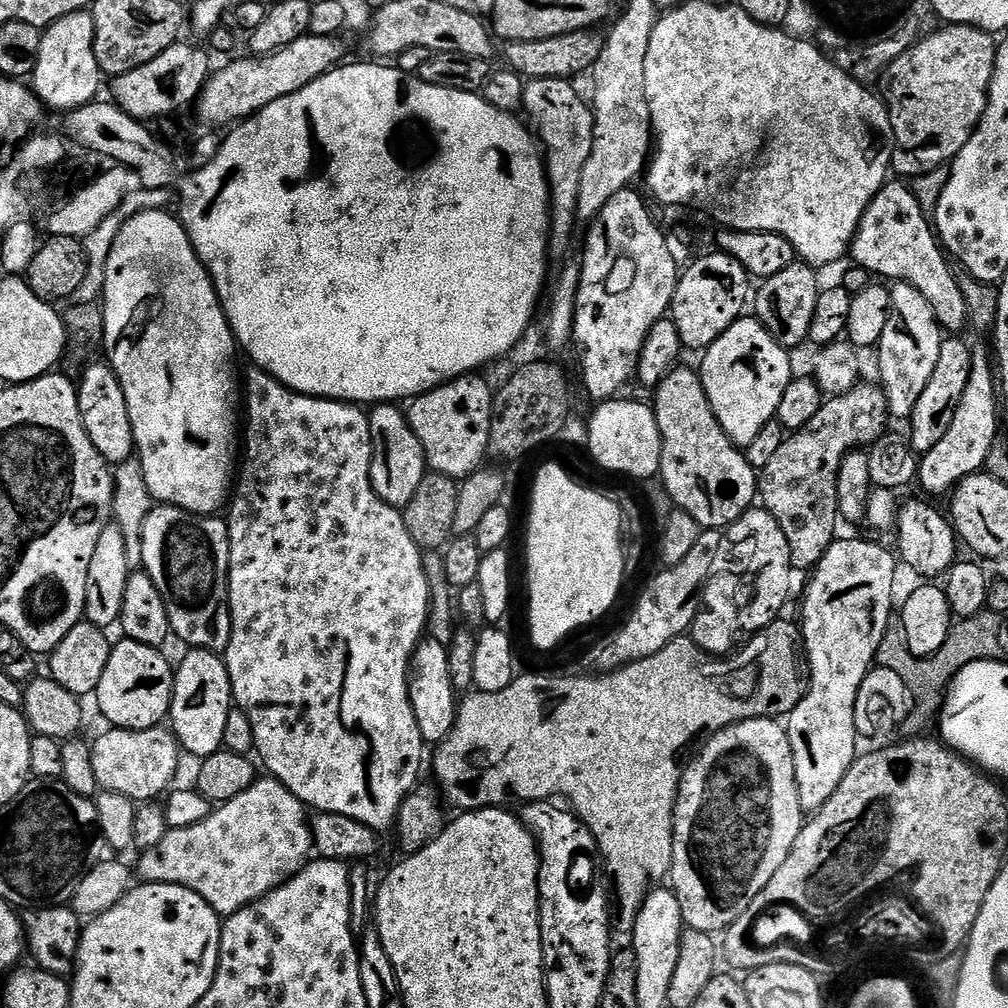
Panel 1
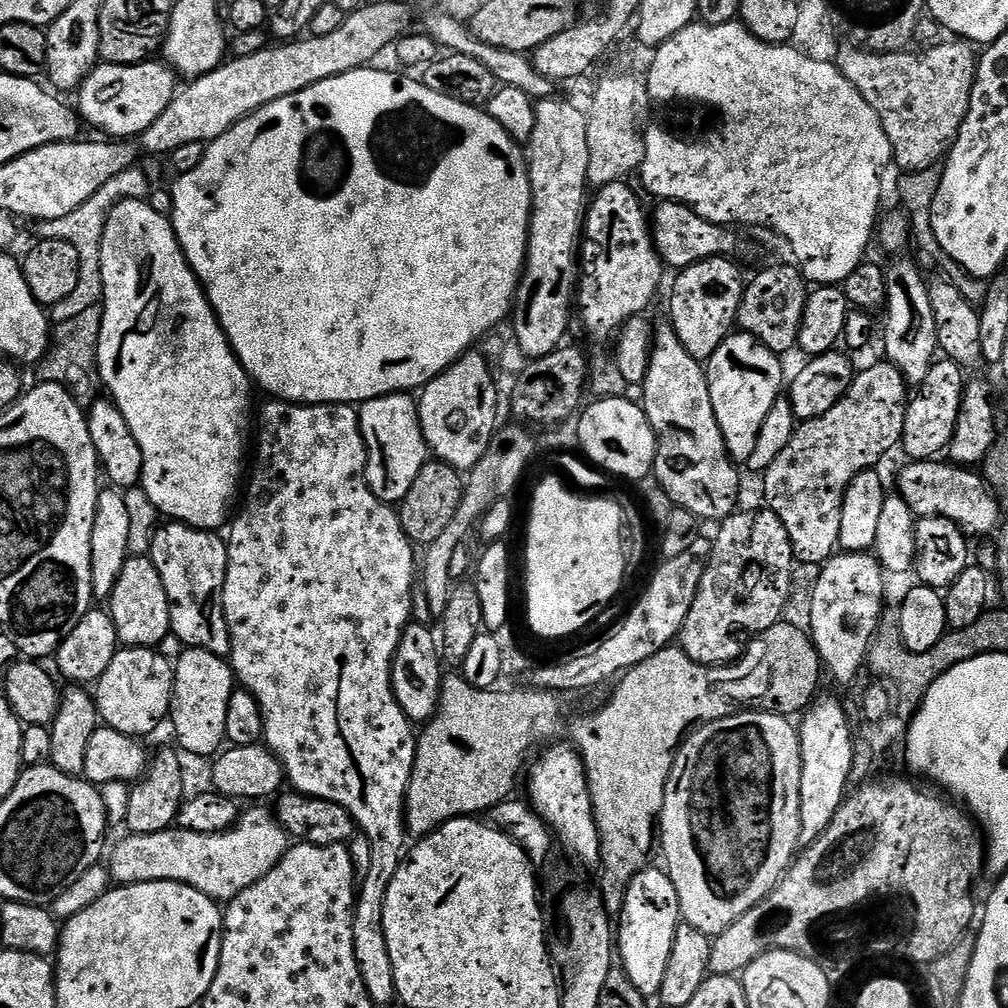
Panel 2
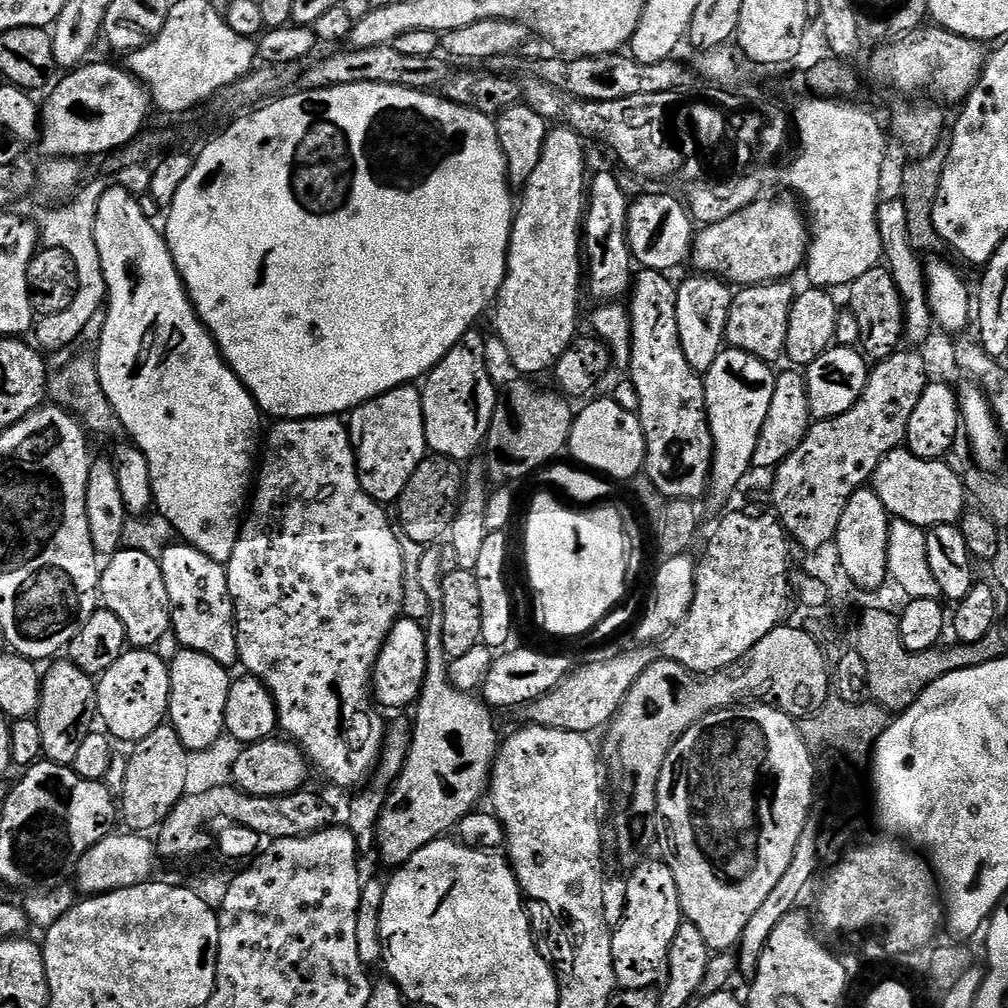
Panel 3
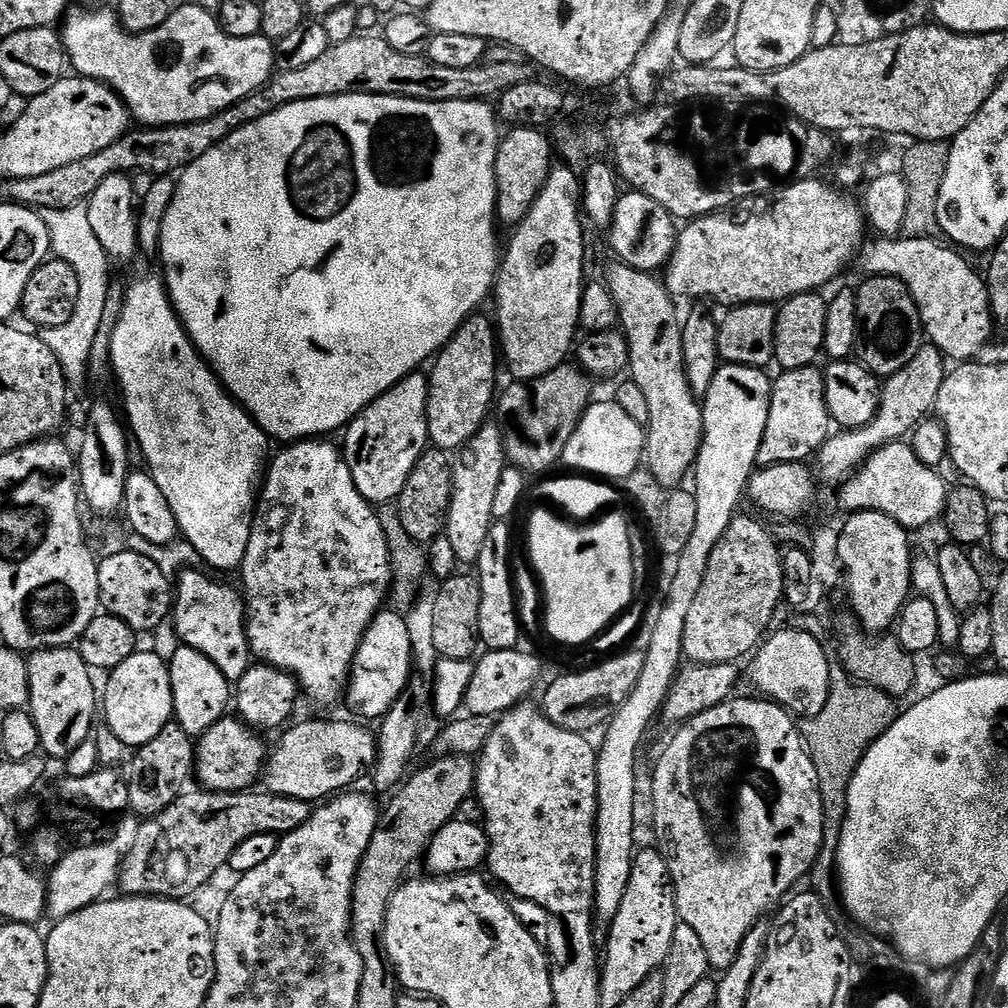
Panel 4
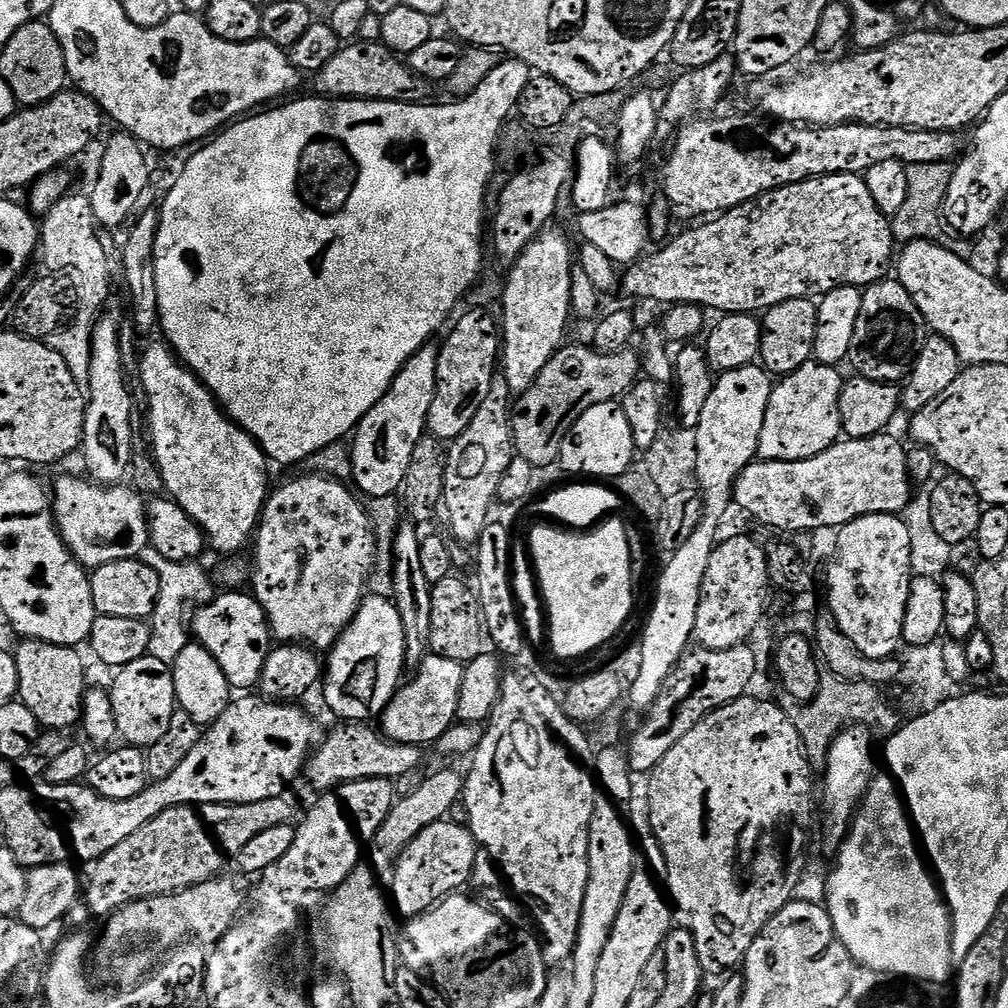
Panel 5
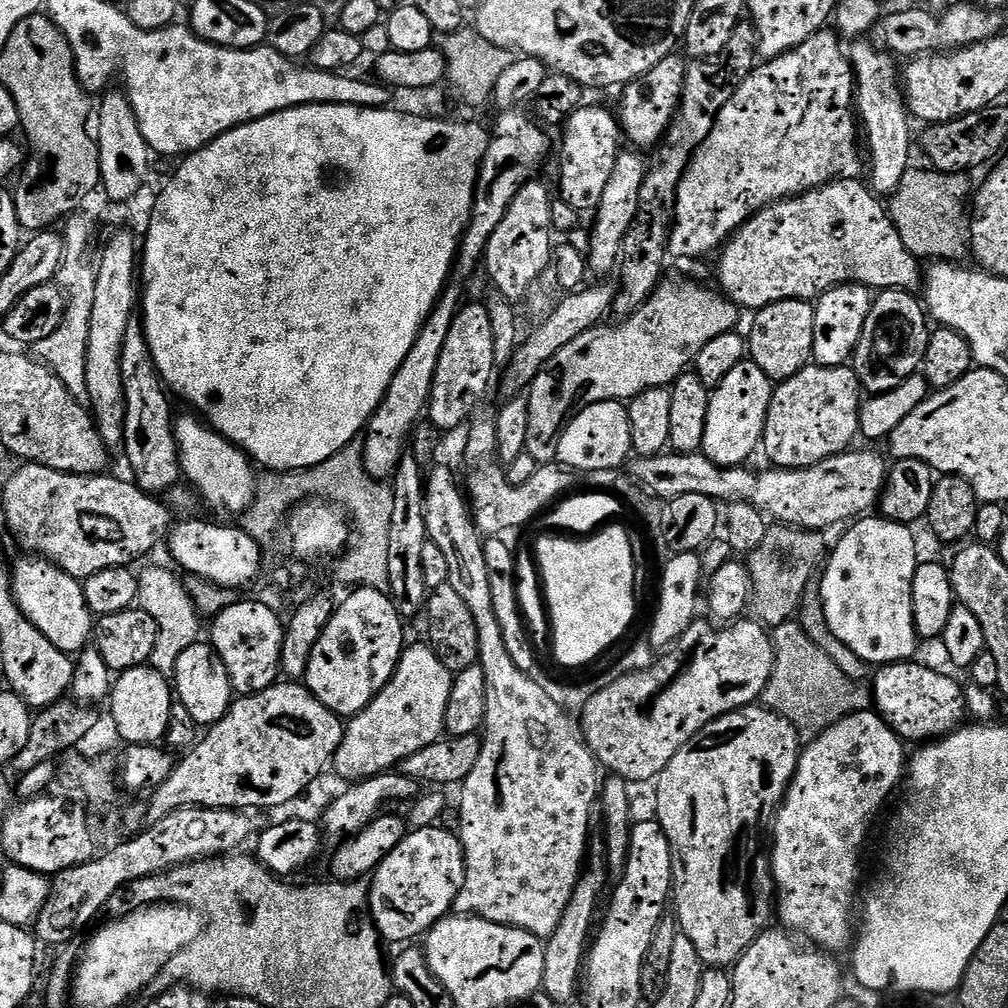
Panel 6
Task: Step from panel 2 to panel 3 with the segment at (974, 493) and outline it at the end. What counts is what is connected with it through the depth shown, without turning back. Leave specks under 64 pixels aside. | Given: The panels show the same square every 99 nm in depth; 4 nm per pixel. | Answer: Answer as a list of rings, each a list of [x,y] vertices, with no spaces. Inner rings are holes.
[[[907,450],[886,454],[886,458],[882,458],[878,470],[872,475],[870,487],[878,494],[889,517],[905,520],[925,530],[936,528],[939,524],[956,524],[966,512],[966,505],[964,506],[966,489],[961,473],[959,471],[956,473],[944,460],[923,460]]]

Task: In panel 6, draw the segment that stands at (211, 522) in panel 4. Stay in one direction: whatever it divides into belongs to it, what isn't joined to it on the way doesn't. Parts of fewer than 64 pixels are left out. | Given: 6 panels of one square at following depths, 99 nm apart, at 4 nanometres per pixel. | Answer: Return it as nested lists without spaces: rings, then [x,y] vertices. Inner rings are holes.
[[[177,415],[174,420],[183,479],[195,489],[195,495],[204,504],[206,502],[220,512],[244,512],[255,498],[258,472],[253,461],[238,446],[234,446],[226,438],[222,438],[222,434],[208,427],[199,415],[188,415],[192,416]]]

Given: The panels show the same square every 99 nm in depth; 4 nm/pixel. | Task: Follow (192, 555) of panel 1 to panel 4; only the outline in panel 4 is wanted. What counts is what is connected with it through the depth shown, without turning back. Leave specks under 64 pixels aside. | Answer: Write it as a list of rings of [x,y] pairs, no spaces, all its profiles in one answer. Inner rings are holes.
[[[184,570],[180,572],[175,581],[174,625],[176,633],[179,636],[179,643],[183,647],[193,648],[202,654],[206,654],[206,658],[210,658],[210,662],[214,662],[214,666],[218,666],[218,670],[222,670],[222,674],[228,681],[235,682],[240,680],[246,674],[246,670],[251,668],[254,663],[252,647],[248,645],[244,598],[237,589],[235,592],[230,585],[219,584],[218,581],[211,580],[207,574],[209,575],[204,570]]]

